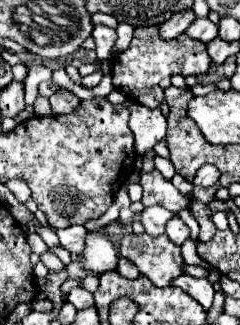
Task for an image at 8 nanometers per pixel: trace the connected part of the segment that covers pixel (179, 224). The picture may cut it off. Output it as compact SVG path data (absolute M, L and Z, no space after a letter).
M175 214L169 222L167 222L167 236L173 240L173 244L177 244L177 246L181 246L187 238L189 238L189 228L187 228L187 224Z

